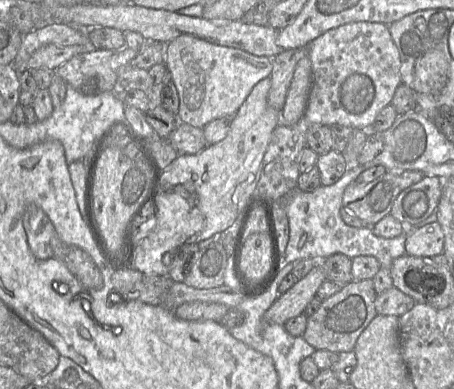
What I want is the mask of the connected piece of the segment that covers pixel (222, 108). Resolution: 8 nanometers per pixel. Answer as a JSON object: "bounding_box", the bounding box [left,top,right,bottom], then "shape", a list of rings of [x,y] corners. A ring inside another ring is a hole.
{"bounding_box":[164,35,273,129],"shape":[[[181,35],[167,43],[164,64],[179,94],[178,122],[202,129],[215,119],[235,115],[254,86],[273,70],[272,58],[213,44],[193,35]]]}

